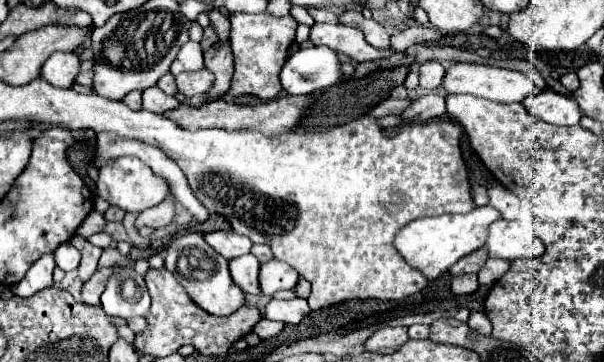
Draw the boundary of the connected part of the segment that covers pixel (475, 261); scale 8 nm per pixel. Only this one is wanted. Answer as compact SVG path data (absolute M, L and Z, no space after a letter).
M481 247L481 249L477 249L477 251L473 251L471 255L459 259L459 261L449 269L449 273L451 273L453 277L465 275L465 273L477 273L477 271L483 267L485 261L487 261L487 251L485 251L485 247Z

